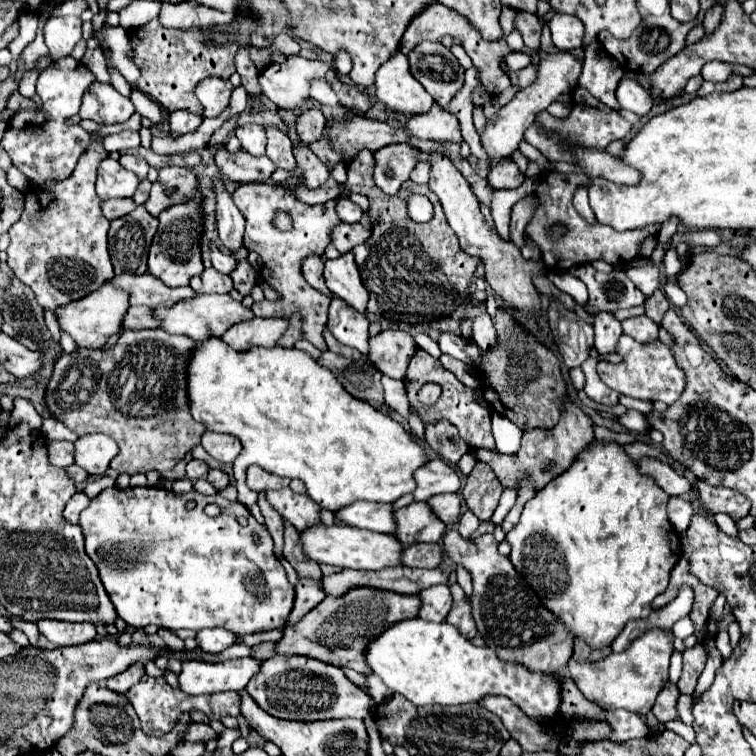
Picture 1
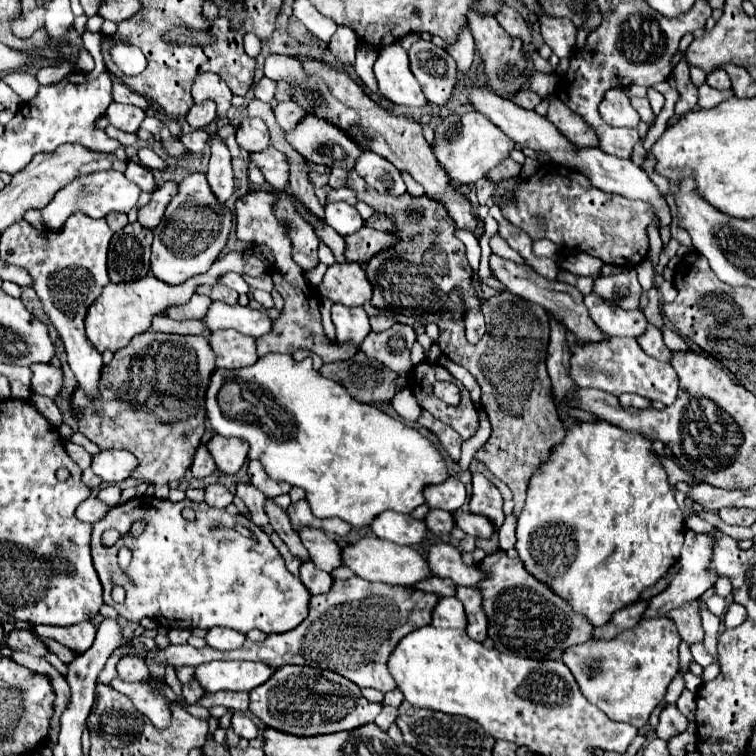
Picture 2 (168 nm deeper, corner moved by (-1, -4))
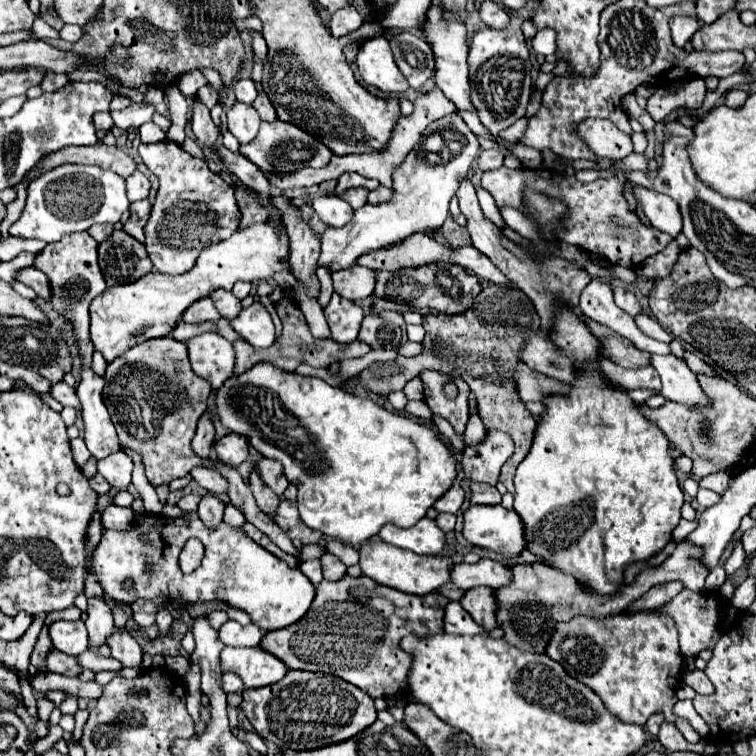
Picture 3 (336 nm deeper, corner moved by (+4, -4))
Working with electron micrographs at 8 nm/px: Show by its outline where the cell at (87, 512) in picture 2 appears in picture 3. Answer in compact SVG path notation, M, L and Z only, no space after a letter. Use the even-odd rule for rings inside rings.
M108 505L102 513L100 513L100 523L102 527L126 527L126 523L130 523L130 519L134 519L134 511L132 507L118 507L118 505Z

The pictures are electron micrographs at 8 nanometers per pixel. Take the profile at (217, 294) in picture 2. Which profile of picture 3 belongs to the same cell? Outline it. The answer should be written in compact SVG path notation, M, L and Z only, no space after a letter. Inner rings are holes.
M216 289L216 291L212 291L212 293L210 293L210 299L214 301L214 305L216 305L216 309L220 311L220 315L226 317L226 319L232 319L232 317L238 315L238 311L242 309L240 299L236 299L236 297L234 297L230 291L226 291L226 289Z

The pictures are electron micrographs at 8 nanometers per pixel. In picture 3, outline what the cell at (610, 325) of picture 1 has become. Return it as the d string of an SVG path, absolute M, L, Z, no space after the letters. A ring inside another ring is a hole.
M592 279L580 297L580 309L586 317L594 319L600 325L610 327L620 337L628 339L634 347L648 353L670 353L666 343L660 343L648 335L644 335L638 325L634 323L634 317L630 317L626 311L622 311L614 299L612 299L612 287L608 283L602 283L598 279Z

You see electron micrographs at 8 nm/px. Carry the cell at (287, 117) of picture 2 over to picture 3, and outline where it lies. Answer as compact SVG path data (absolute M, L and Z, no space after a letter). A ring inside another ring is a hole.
M260 91L258 99L254 101L254 109L258 111L258 115L260 115L262 121L276 121L276 119L278 119L274 105L272 105L270 99L264 95L264 91Z

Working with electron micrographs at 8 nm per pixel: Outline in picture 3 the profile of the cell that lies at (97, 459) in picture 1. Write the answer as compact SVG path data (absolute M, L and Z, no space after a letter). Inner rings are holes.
M116 451L108 455L106 459L98 461L98 473L114 487L114 489L126 489L132 479L134 461L124 453Z

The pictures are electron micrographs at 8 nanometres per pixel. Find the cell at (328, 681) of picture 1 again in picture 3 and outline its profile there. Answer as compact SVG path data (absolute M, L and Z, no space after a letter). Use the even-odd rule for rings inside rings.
M288 671L284 679L270 687L246 689L242 693L242 709L252 723L254 731L268 741L274 741L280 749L318 749L330 743L338 743L344 739L354 737L356 733L364 731L376 721L376 709L372 697L368 697L362 689L324 673L310 673L310 671Z

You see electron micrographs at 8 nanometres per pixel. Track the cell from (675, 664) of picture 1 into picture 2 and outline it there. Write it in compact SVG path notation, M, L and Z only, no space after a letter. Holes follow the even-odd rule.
M683 691L679 701L677 701L677 709L693 723L695 721L695 695L691 691Z

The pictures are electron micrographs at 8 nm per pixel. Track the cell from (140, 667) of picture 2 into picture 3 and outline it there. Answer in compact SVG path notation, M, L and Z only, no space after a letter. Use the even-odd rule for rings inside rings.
M122 631L122 633L114 635L114 639L110 639L108 645L112 649L112 657L118 659L122 663L122 667L140 667L142 649L130 633Z

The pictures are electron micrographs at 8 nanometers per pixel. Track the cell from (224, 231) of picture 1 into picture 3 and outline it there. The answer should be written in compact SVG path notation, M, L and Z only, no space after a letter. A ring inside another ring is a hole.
M194 101L194 109L192 109L192 131L196 135L196 141L202 145L208 145L210 149L216 149L218 139L220 139L220 129L218 125L212 121L210 117L210 109L202 107L198 101Z

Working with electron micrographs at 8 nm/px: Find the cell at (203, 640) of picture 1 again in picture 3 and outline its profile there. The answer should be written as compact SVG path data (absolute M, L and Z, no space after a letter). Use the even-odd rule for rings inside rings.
M226 621L218 629L218 639L228 647L258 647L264 631L250 623L248 627L242 627L238 621Z

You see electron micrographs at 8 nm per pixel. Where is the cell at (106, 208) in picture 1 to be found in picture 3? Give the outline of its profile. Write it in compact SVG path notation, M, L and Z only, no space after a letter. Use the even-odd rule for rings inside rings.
M104 223L104 225L94 225L94 227L90 227L88 229L88 233L98 241L98 243L102 243L102 241L106 241L110 235L112 235L112 231L114 231L114 225L110 225L110 223Z

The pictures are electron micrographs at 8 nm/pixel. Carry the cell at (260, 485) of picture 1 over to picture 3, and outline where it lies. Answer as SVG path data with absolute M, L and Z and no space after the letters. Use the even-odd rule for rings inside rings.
M260 459L256 465L254 465L254 469L258 471L258 475L262 477L262 481L276 493L276 495L280 495L282 497L282 493L284 493L284 489L290 485L288 483L288 479L284 477L284 473L282 473L282 465L278 463L278 461L272 461L272 459Z

